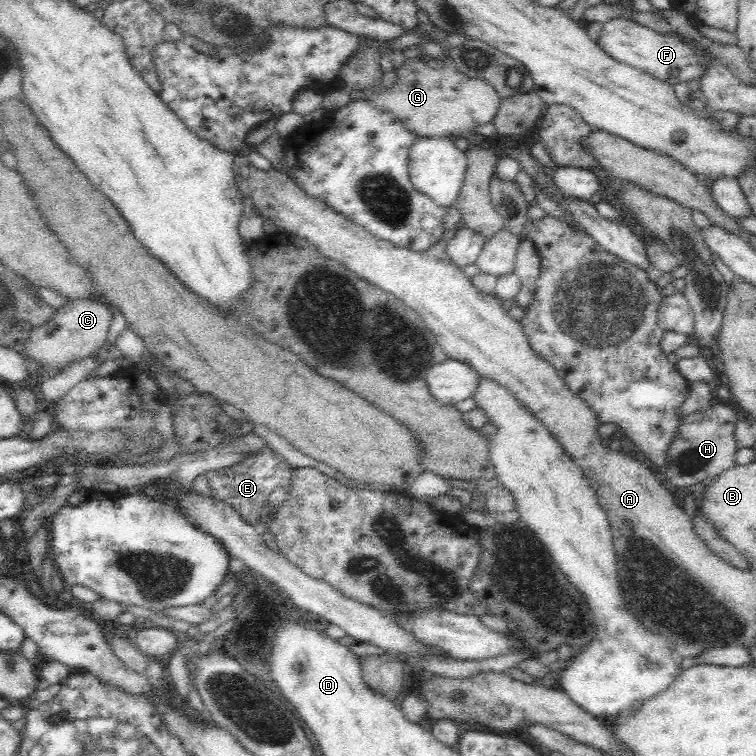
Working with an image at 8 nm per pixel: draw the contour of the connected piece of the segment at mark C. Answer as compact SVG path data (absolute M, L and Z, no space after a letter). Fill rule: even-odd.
M97 297L86 298L86 300L74 300L69 301L58 307L52 316L52 320L48 324L42 324L42 326L33 327L26 338L26 344L24 344L24 353L30 355L31 365L29 369L32 370L32 366L36 365L48 365L54 369L62 369L69 365L71 362L76 362L84 357L90 357L94 352L99 352L103 350L105 344L107 343L107 334L112 322L112 307L103 304L103 300Z

